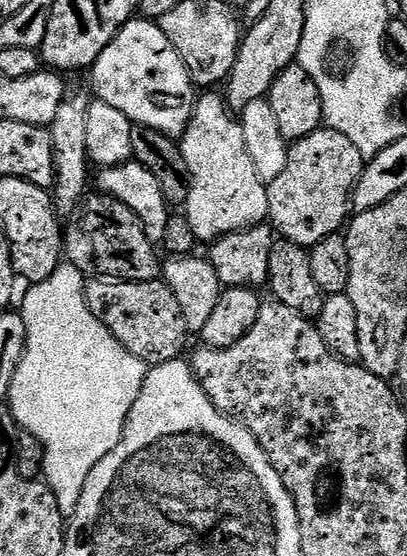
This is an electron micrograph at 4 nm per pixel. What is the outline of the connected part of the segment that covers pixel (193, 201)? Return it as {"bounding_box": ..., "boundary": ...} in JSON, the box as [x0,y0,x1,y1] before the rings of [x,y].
{"bounding_box":[181,93,268,241],"boundary":[[[215,93],[198,100],[187,130],[181,136],[183,160],[189,176],[185,216],[196,240],[214,241],[236,231],[262,224],[268,218],[267,190],[255,171],[246,149],[243,124],[235,119],[226,102]]]}

